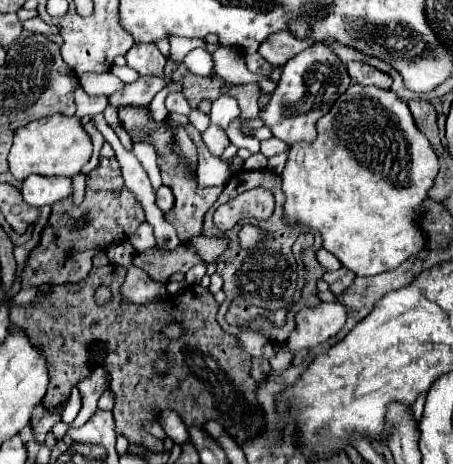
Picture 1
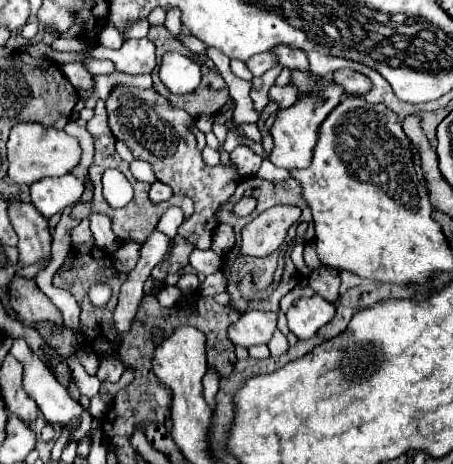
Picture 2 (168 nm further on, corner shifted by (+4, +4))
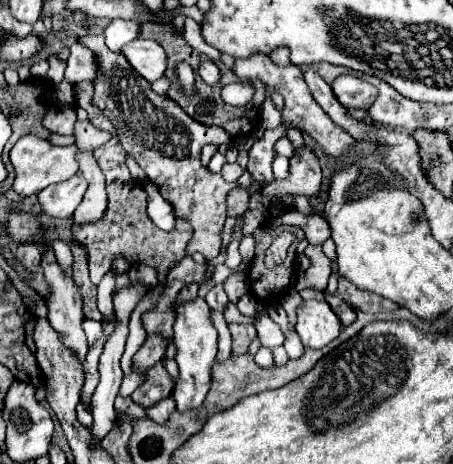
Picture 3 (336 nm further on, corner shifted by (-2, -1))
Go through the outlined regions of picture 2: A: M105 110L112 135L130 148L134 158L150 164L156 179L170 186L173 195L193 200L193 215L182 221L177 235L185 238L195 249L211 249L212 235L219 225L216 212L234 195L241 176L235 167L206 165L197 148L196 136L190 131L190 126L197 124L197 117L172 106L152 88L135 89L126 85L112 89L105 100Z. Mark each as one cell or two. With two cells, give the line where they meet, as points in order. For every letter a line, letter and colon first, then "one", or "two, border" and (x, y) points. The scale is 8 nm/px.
A: one

